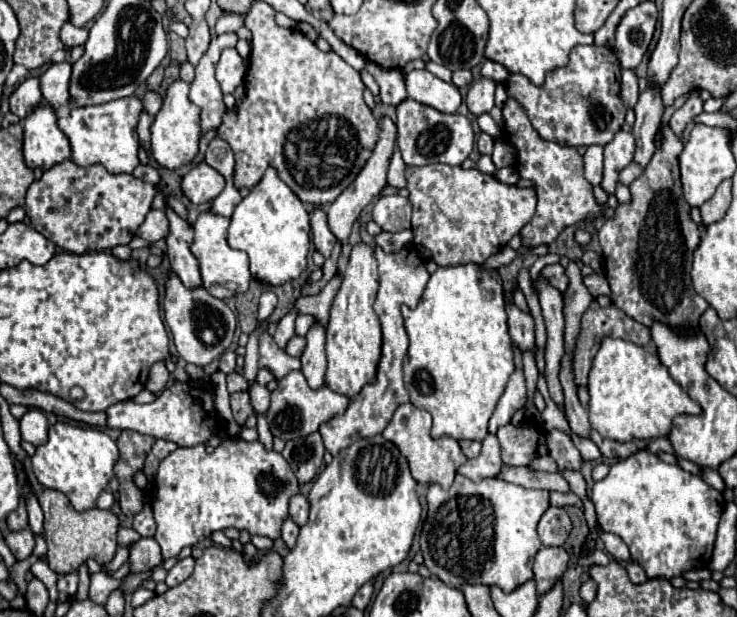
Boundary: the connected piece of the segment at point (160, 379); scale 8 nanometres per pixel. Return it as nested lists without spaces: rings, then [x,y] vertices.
[[[160,361],[156,363],[152,369],[150,369],[150,377],[148,377],[148,383],[146,383],[146,389],[152,391],[152,393],[160,393],[166,389],[170,381],[170,373],[166,369],[166,365]]]

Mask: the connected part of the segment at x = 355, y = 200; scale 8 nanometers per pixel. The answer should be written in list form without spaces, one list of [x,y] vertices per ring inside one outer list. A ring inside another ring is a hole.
[[[384,117],[384,119],[380,121],[380,139],[378,139],[378,143],[376,143],[376,149],[374,149],[372,157],[368,159],[368,163],[364,165],[364,169],[360,171],[360,175],[354,179],[354,183],[352,183],[346,191],[342,191],[340,197],[338,197],[334,203],[330,203],[330,205],[326,207],[328,227],[330,227],[330,231],[336,235],[336,239],[338,239],[342,245],[348,243],[348,235],[350,235],[352,225],[354,225],[354,221],[358,219],[360,211],[362,211],[362,209],[374,199],[374,195],[378,195],[378,193],[384,189],[384,185],[386,185],[386,173],[388,173],[388,163],[390,163],[392,149],[394,149],[394,139],[396,139],[396,125],[394,125],[388,117]]]

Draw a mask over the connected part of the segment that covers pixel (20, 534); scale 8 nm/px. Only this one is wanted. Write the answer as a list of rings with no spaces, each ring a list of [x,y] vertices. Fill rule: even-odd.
[[[22,529],[22,531],[10,531],[6,535],[6,545],[10,547],[12,555],[20,561],[32,555],[34,549],[34,533],[30,529]]]

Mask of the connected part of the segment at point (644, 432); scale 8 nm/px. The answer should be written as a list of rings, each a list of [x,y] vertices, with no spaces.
[[[604,337],[602,345],[594,357],[592,369],[588,376],[588,393],[590,396],[588,404],[588,419],[592,429],[596,429],[602,437],[628,443],[634,439],[658,439],[670,433],[672,419],[680,413],[698,415],[702,409],[700,405],[670,377],[668,369],[658,361],[658,357],[644,347],[638,347],[624,339]]]

